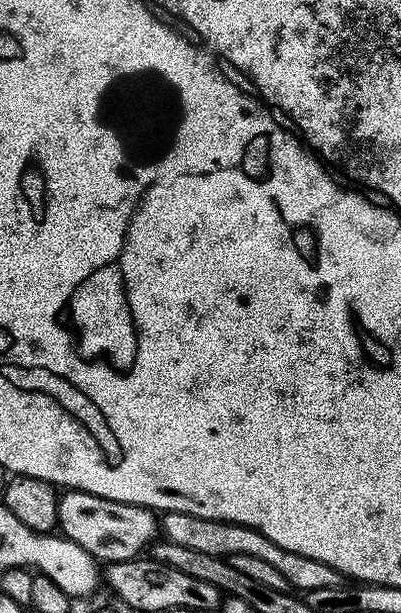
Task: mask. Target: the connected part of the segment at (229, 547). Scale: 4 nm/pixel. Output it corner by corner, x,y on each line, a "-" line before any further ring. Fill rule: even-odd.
180,511
163,512
160,517
160,533
172,543
180,543
180,547
188,547
192,551
204,551
204,555
216,555
229,559
232,555
252,555
256,559
264,559
264,563
272,563
284,579
288,579
290,589
303,594
320,591
320,587
336,587
342,585
344,578
328,563
320,563
320,559
308,559
308,555
296,555
296,551
284,551
284,547
276,547
272,539
260,535
258,529
247,525
237,525
227,521
200,519
196,515
188,515

